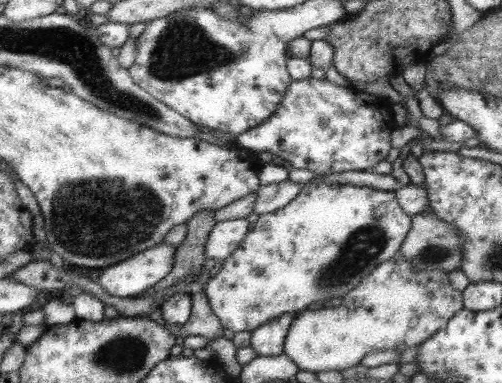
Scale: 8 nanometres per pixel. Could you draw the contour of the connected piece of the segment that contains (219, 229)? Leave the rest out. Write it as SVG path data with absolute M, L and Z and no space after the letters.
M241 218L215 221L204 245L202 266L204 272L209 271L217 262L220 263L228 258L237 244L241 244L241 240L248 232L248 224L248 221Z

